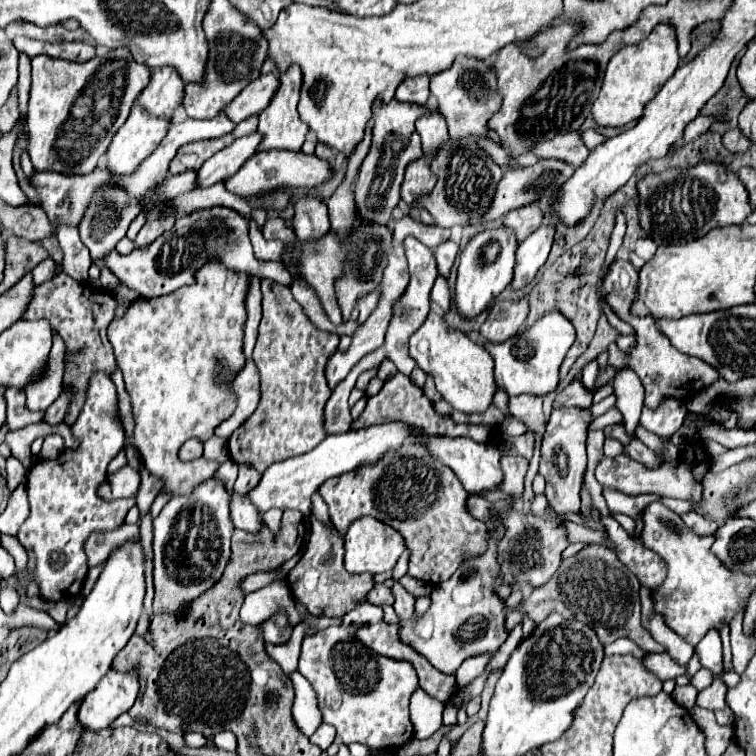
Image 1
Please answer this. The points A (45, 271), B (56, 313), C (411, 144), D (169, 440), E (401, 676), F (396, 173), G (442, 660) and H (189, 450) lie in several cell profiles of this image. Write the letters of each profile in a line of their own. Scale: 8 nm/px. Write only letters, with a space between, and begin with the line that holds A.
A
B
C F
D
E
G
H

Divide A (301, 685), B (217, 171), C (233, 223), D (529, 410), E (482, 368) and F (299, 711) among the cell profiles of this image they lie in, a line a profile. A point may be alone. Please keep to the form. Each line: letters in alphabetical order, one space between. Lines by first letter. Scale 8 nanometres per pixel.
A F
B
C
D
E

